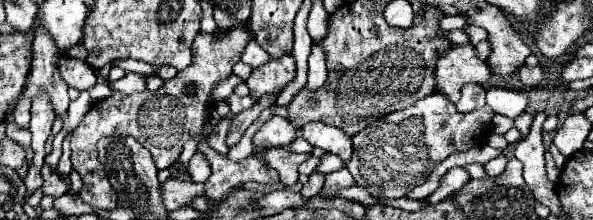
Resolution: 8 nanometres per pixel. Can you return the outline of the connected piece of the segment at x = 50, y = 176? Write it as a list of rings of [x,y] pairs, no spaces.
[[[43,165],[41,169],[41,175],[43,175],[43,195],[51,195],[51,197],[61,197],[63,193],[69,191],[69,185],[63,181],[63,177],[59,177],[49,165]]]

